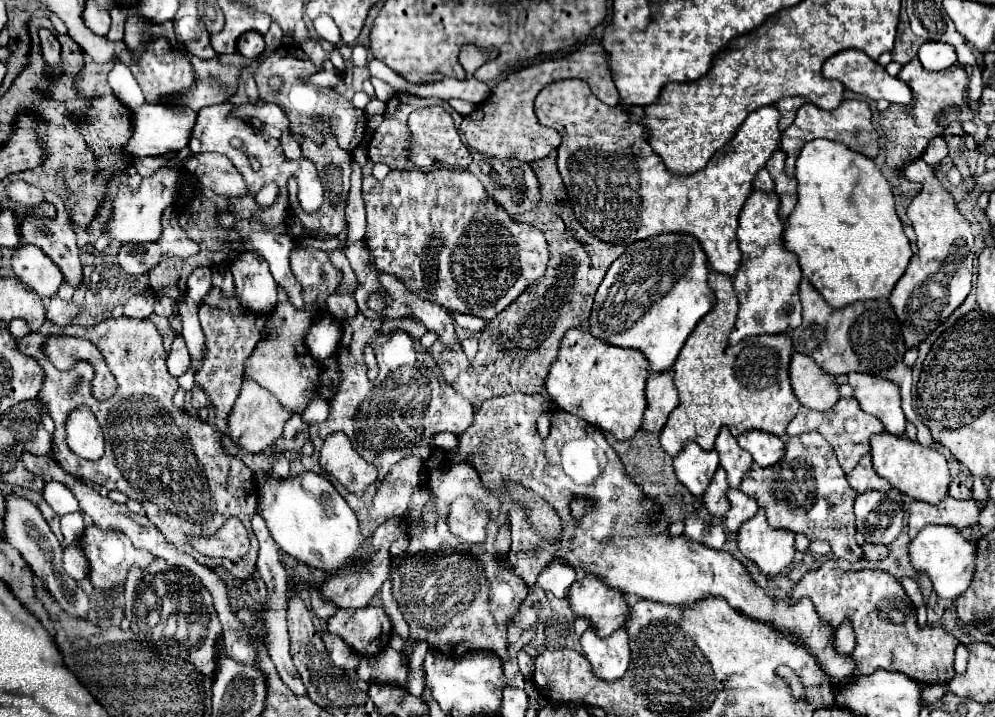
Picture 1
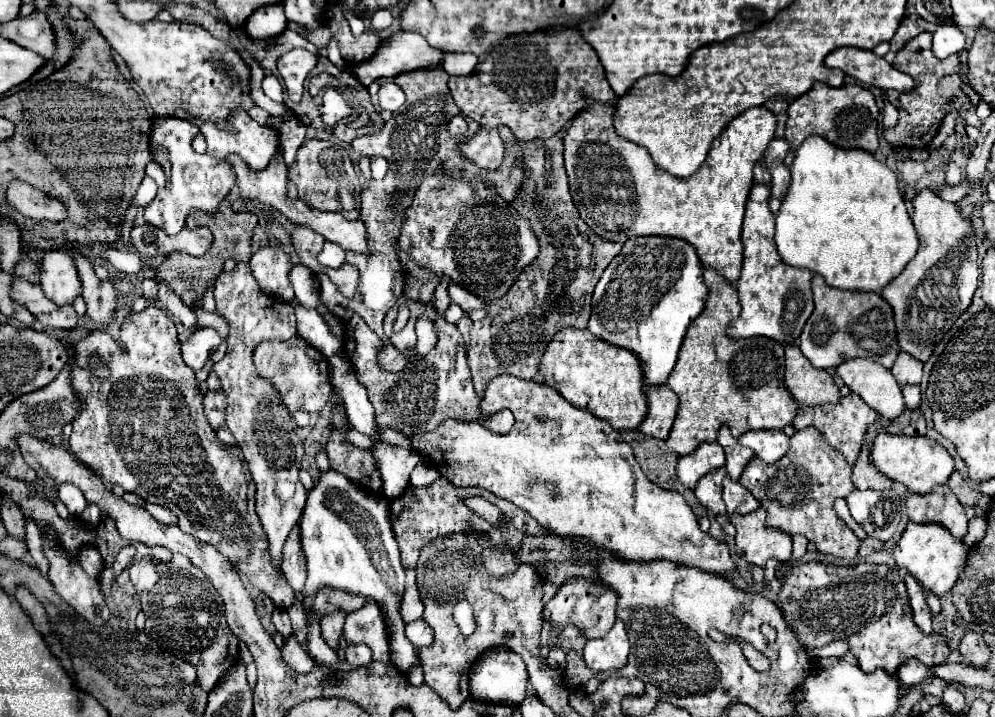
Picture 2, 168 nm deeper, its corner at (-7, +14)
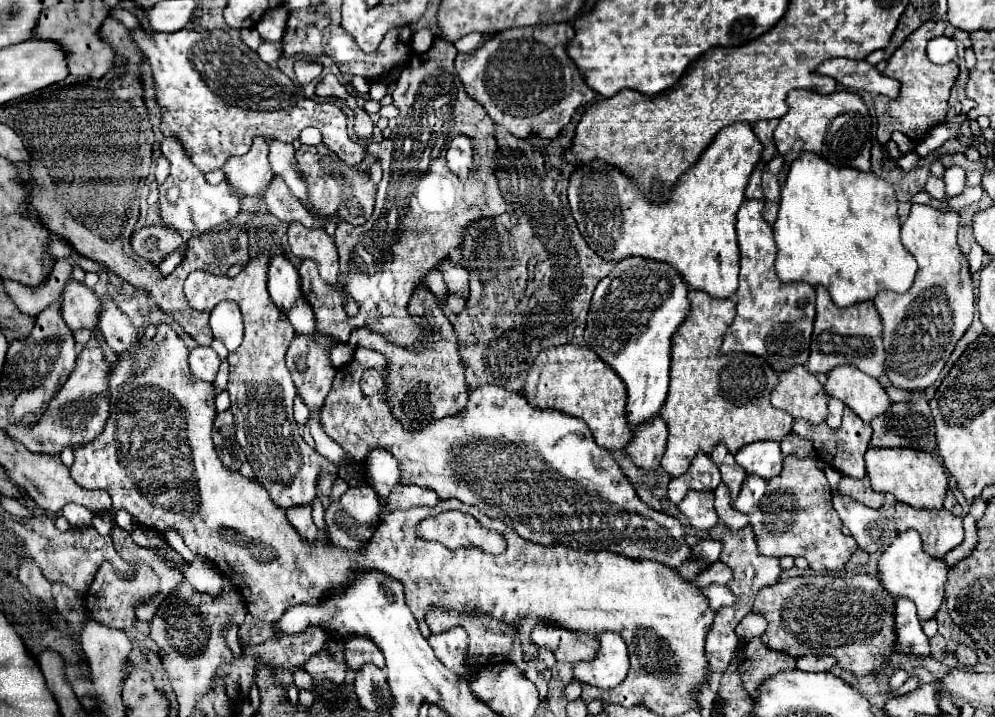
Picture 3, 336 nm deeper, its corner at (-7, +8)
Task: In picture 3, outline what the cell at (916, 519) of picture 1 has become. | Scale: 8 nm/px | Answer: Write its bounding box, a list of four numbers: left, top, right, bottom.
[895,502,963,558]

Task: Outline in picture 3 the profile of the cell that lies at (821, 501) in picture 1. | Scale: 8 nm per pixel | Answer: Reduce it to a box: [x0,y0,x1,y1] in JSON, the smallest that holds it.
[733,456,857,572]

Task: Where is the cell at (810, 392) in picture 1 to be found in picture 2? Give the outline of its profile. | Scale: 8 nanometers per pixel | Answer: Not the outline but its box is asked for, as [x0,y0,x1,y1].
[785,346,841,406]

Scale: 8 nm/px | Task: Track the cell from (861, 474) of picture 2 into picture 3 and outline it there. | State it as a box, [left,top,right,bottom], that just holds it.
[837,476,885,508]

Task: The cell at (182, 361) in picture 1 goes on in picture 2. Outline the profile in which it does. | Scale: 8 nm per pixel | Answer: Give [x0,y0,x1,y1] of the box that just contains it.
[181,328,221,370]

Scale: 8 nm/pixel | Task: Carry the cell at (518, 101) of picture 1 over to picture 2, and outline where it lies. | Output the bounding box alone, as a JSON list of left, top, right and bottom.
[449,28,617,140]

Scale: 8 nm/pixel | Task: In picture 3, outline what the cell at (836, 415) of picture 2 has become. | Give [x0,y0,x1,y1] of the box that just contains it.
[793,410,873,478]

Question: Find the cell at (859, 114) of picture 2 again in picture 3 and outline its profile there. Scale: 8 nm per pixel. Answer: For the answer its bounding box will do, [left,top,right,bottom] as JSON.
[775,90,871,172]

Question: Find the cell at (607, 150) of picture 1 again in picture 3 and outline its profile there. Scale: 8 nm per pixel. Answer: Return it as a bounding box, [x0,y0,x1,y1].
[569,122,761,298]

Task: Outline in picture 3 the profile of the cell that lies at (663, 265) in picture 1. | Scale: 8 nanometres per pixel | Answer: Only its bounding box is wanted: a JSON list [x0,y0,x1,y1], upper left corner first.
[585,258,689,426]

